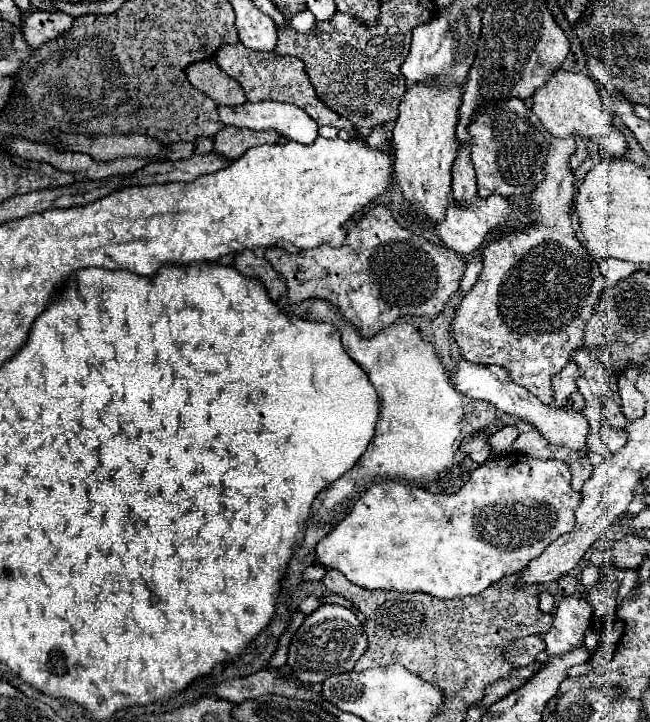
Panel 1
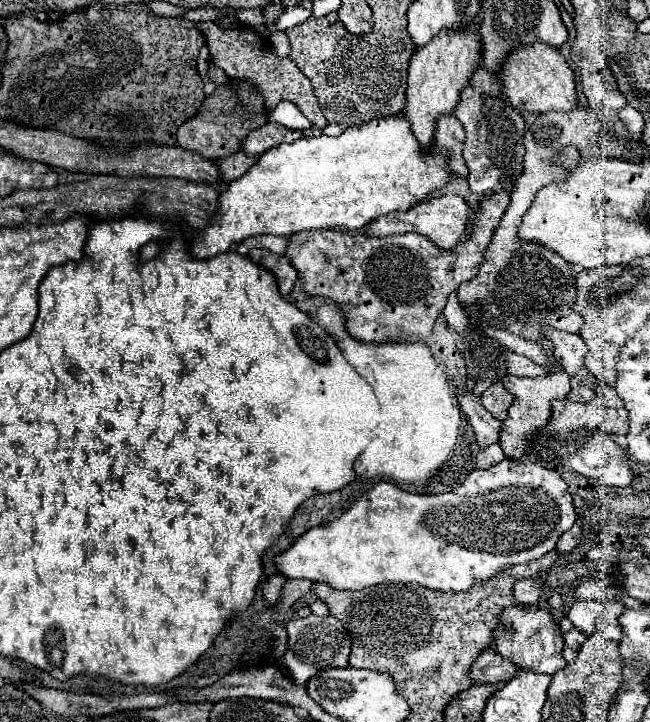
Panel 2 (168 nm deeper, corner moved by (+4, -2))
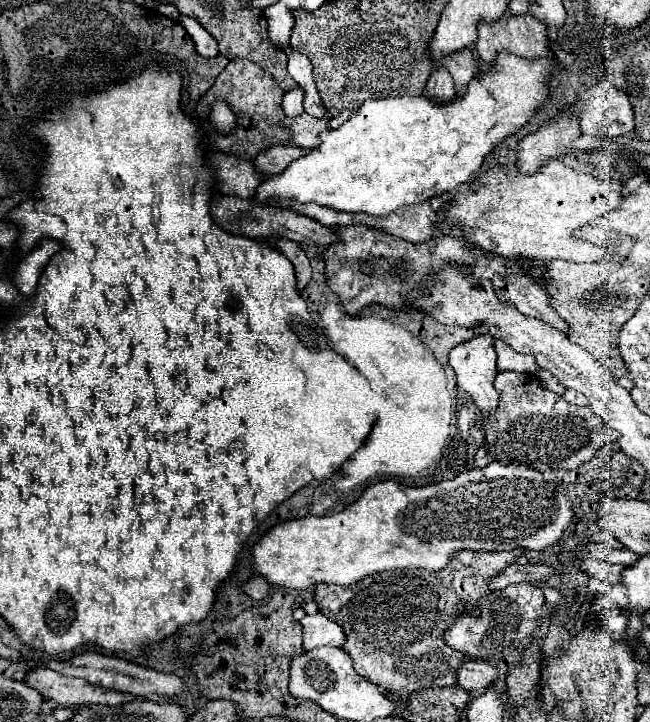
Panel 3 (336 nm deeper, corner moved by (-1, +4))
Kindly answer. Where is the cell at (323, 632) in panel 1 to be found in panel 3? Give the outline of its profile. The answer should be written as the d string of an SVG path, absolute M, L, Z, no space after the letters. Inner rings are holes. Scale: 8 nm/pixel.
M316 613L316 615L306 615L300 623L304 631L304 649L306 651L322 647L322 645L342 647L344 633L340 627L336 627L336 621L324 617L322 613Z

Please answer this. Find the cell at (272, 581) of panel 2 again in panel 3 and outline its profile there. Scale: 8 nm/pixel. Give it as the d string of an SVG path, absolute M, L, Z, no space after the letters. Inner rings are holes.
M252 577L248 583L242 585L242 591L244 591L248 597L256 599L256 601L268 597L270 589L272 589L272 587L268 585L268 581L264 581L264 579L260 579L260 577Z

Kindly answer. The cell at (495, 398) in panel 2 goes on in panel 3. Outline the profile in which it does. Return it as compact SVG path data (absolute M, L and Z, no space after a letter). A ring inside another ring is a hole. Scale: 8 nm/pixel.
M502 371L496 375L494 387L500 393L500 407L482 419L484 447L494 461L518 461L536 471L572 469L592 459L600 447L618 439L618 431L592 413L590 407L570 405L564 397L542 389L534 375Z

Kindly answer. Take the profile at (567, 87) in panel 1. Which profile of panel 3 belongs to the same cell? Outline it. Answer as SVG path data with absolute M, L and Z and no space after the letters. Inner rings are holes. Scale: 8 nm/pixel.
M502 15L500 19L496 21L480 21L478 25L478 39L476 39L476 51L480 55L482 61L486 63L492 63L496 53L500 49L508 49L508 51L514 51L516 55L522 55L522 57L548 57L550 55L550 39L546 35L546 25L540 23L538 19L532 19L528 15Z

